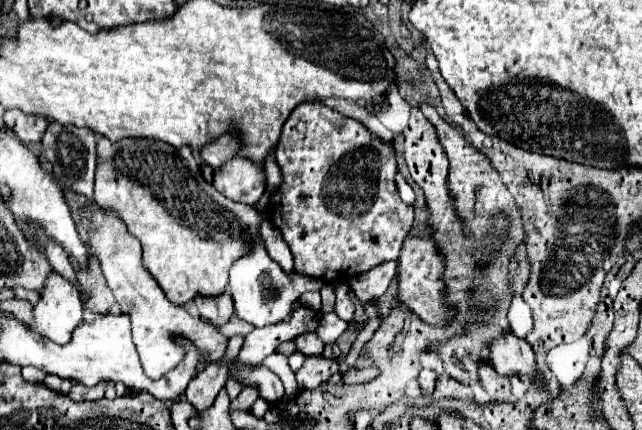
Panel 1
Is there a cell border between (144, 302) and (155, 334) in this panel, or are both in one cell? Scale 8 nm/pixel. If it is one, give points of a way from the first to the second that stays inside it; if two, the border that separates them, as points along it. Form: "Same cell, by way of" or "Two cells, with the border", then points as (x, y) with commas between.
Same cell, by way of (152, 318)

